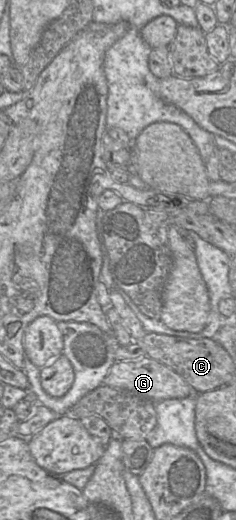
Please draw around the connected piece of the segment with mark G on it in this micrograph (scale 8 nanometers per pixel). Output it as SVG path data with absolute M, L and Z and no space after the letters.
M149 356L116 361L103 379L103 384L81 398L65 415L79 419L100 416L116 437L122 440L146 440L157 423L156 402L185 398L193 392L193 388L179 374Z

